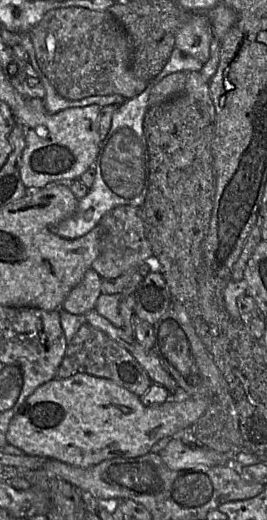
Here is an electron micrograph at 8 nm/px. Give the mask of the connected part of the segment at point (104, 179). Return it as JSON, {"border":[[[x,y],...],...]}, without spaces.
{"border":[[[174,48],[164,69],[148,82],[148,87],[139,95],[129,98],[118,106],[112,116],[111,127],[101,139],[100,147],[93,162],[96,166],[95,178],[87,195],[78,201],[74,215],[52,227],[52,232],[62,238],[76,239],[84,236],[98,225],[101,218],[111,209],[131,205],[142,207],[149,185],[149,151],[144,130],[144,116],[149,108],[150,84],[155,84],[171,73],[199,72],[203,66],[199,60]]]}

